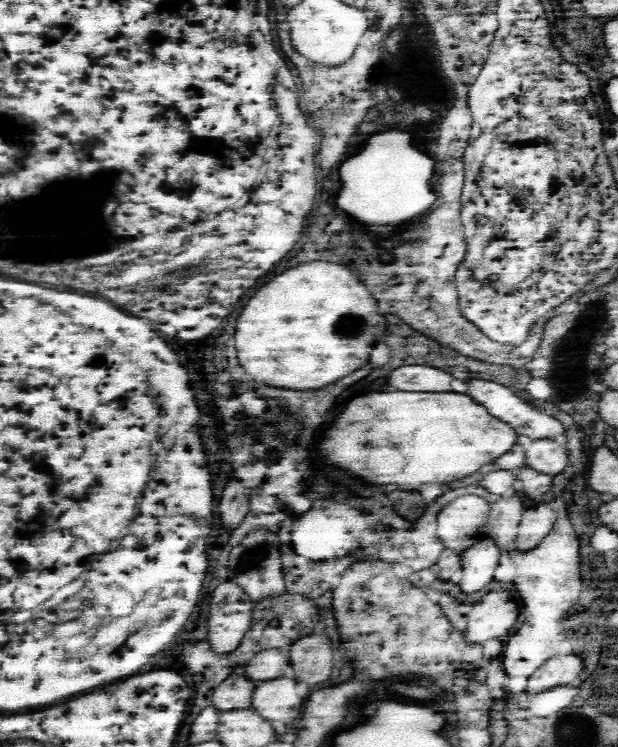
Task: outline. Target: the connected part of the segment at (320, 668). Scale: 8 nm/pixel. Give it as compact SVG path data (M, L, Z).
M306 634L290 648L290 662L298 682L314 686L330 678L332 672L332 648L326 634Z

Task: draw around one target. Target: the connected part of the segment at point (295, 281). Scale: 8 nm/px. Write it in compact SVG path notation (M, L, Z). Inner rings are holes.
M316 260L286 270L272 282L264 284L242 310L234 342L240 366L252 380L262 380L268 386L286 390L316 390L362 368L368 362L376 338L384 332L386 318L378 312L378 302L372 298L368 288L352 276L348 268Z

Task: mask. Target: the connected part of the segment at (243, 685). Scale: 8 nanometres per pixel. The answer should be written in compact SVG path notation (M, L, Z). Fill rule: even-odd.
M230 674L218 688L214 688L212 702L220 712L244 710L252 706L256 682L246 674Z

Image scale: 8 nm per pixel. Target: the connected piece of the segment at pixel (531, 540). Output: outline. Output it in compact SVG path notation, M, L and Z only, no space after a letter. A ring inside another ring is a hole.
M538 502L536 506L528 508L522 516L522 522L518 526L518 536L516 536L516 546L520 550L530 550L534 546L538 546L538 542L552 532L554 522L556 520L556 512L544 504Z

